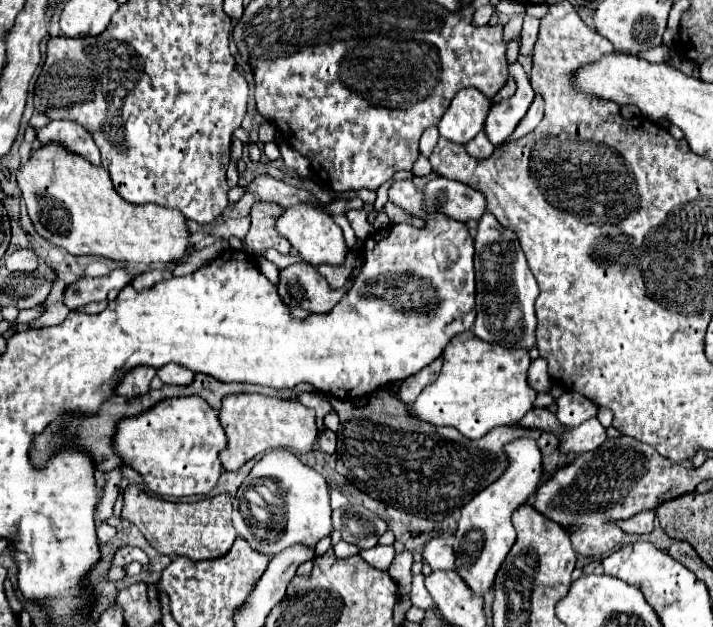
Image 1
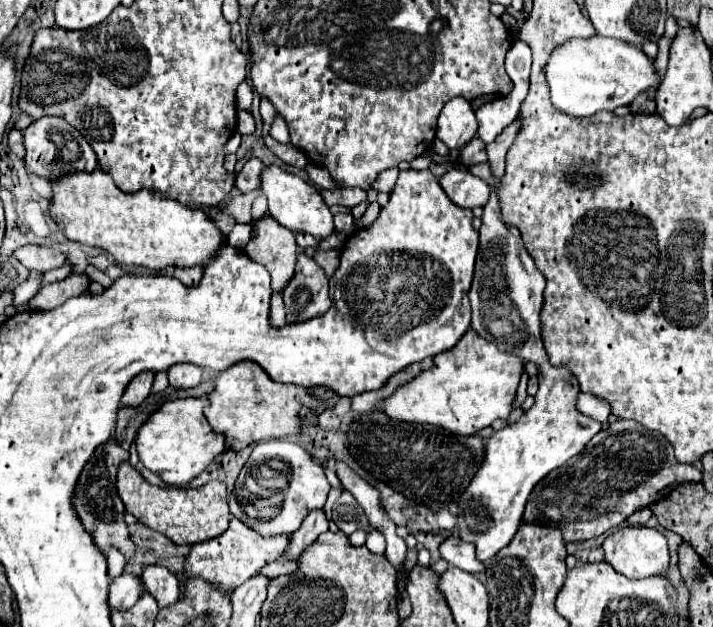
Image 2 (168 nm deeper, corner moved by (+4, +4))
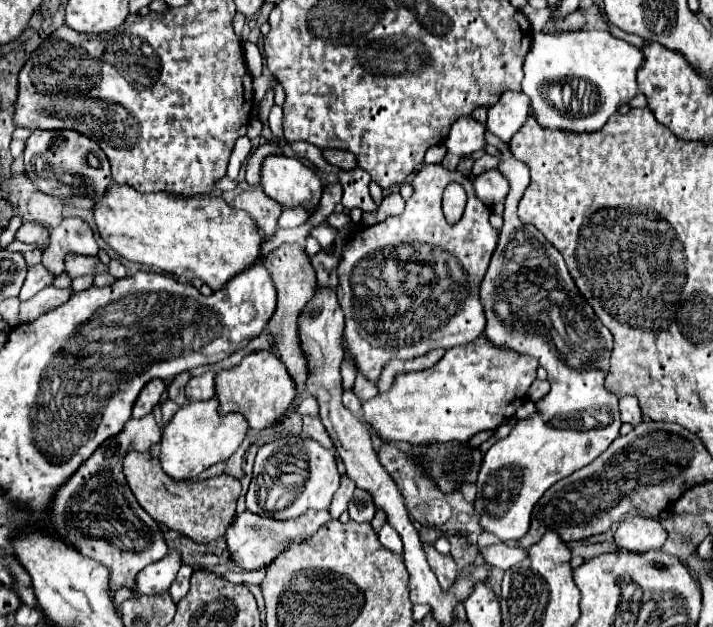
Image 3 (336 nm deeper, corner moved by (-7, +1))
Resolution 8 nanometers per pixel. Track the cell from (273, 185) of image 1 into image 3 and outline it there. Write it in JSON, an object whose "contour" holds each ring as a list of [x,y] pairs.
{"contour":[[[266,143],[266,145],[256,147],[256,149],[250,153],[250,157],[248,157],[248,161],[246,161],[246,181],[248,181],[250,185],[258,185],[258,183],[260,183],[260,165],[262,165],[262,161],[264,161],[264,157],[266,157],[268,153],[280,153],[280,147]]]}

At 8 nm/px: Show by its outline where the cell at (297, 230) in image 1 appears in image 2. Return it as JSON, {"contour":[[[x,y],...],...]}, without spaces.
{"contour":[[[271,164],[267,166],[267,170],[261,174],[263,178],[263,186],[261,190],[265,192],[267,200],[269,200],[269,214],[287,230],[291,232],[303,232],[303,234],[311,234],[317,242],[329,238],[335,232],[333,226],[333,214],[329,212],[327,204],[323,202],[321,194],[317,192],[315,186],[311,186],[309,182],[287,174],[285,170],[281,170],[279,166]]]}

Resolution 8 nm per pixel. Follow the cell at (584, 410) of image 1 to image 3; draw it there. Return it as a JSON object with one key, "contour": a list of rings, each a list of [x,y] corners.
{"contour":[[[624,395],[620,399],[620,411],[622,411],[622,421],[630,425],[642,423],[642,409],[638,405],[638,399],[632,395]]]}

